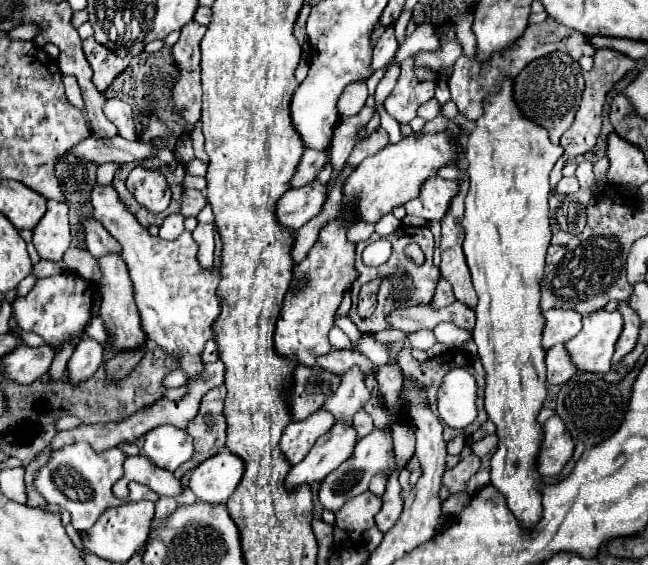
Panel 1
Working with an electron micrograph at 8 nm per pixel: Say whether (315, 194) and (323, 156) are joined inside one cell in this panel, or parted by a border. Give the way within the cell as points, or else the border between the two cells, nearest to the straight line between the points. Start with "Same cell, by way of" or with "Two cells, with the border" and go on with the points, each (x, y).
Two cells, with the border (292, 188), (304, 187), (305, 185), (311, 184), (313, 181), (315, 181), (315, 179), (317, 179)

